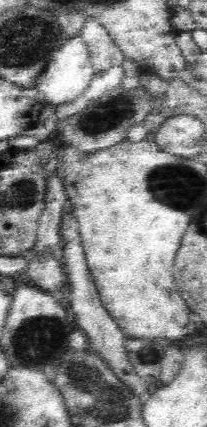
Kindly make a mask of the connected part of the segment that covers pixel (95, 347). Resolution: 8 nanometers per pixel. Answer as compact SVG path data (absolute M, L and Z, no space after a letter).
M79 237L67 241L63 247L62 264L64 265L64 273L70 290L70 309L75 313L75 319L79 330L83 330L88 339L88 347L91 351L97 353L99 357L109 364L109 367L114 371L114 374L123 382L123 384L143 399L143 403L147 401L149 392L148 384L137 375L135 368L131 366L125 349L125 335L121 328L117 327L117 323L113 321L113 317L107 313L107 309L101 305L99 295L97 295L97 287L93 283L93 278L90 274L90 269L85 263L85 250Z

